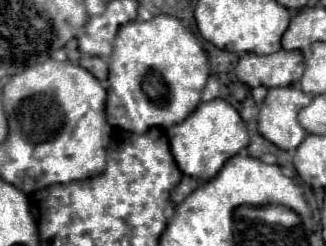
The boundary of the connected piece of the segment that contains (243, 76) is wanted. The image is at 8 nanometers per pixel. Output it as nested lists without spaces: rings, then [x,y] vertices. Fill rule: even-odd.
[[[279,50],[269,56],[243,54],[239,58],[235,74],[243,84],[251,88],[293,86],[303,74],[303,56],[301,52],[285,52],[285,50]]]

